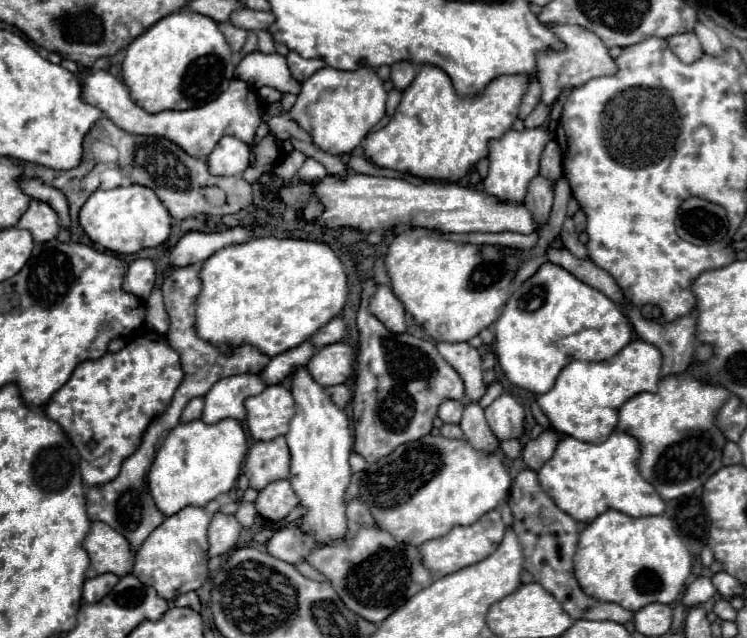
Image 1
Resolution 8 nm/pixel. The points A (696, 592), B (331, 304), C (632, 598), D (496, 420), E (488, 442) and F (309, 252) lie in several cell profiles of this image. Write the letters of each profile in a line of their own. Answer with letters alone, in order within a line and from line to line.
A
B F
C
D
E

